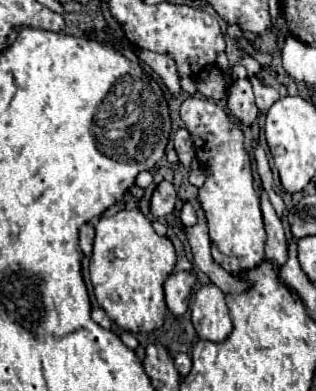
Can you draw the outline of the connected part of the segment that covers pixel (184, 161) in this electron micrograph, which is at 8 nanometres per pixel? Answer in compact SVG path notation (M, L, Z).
M181 129L181 131L175 133L175 151L177 151L177 155L179 155L181 165L189 169L189 165L191 165L191 161L193 161L193 157L195 157L195 151L193 151L191 135L189 135L185 129Z

